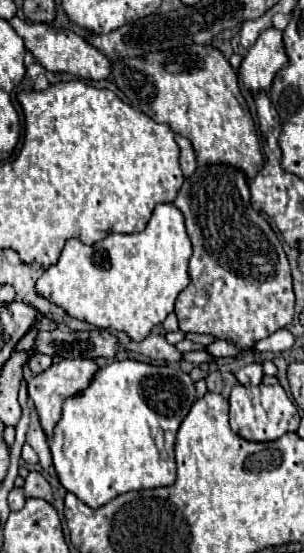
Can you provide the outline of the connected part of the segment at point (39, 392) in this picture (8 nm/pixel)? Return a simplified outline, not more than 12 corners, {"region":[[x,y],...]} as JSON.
{"region":[[63,359],[29,379],[29,397],[51,441],[65,399],[99,371],[93,359]]}

